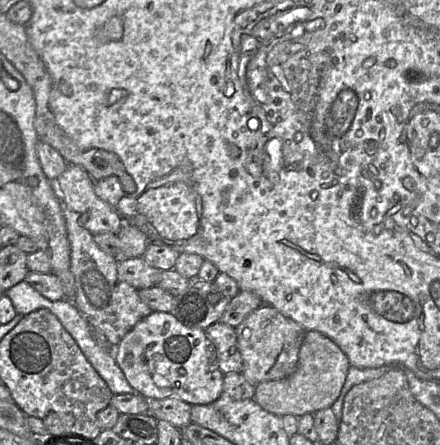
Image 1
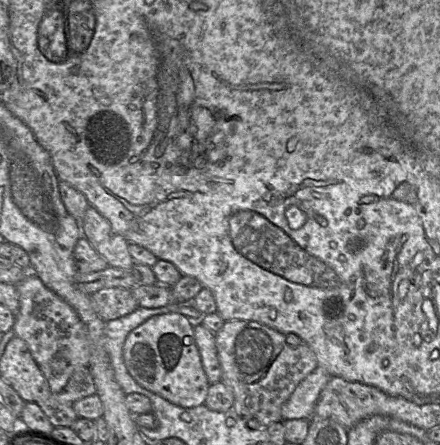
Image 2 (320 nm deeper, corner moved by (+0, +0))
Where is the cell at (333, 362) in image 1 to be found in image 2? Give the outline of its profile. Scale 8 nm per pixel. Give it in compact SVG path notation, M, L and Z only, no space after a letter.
M321 366L316 367L306 376L283 404L281 409L283 421L291 419L310 420L320 392L331 377L333 376Z

